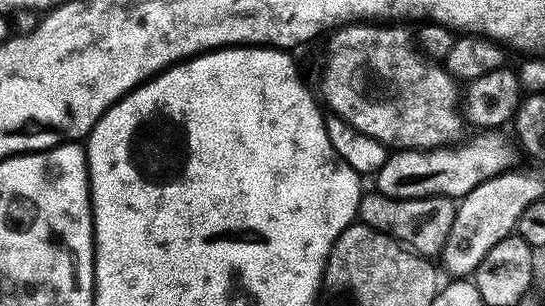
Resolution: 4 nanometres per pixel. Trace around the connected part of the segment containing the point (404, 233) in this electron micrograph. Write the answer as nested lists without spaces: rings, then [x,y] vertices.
[[[371,190],[362,197],[358,207],[358,220],[393,236],[410,251],[420,256],[434,258],[441,253],[444,242],[447,241],[455,207],[455,201],[448,196],[417,196],[411,200],[397,200],[383,192]]]

